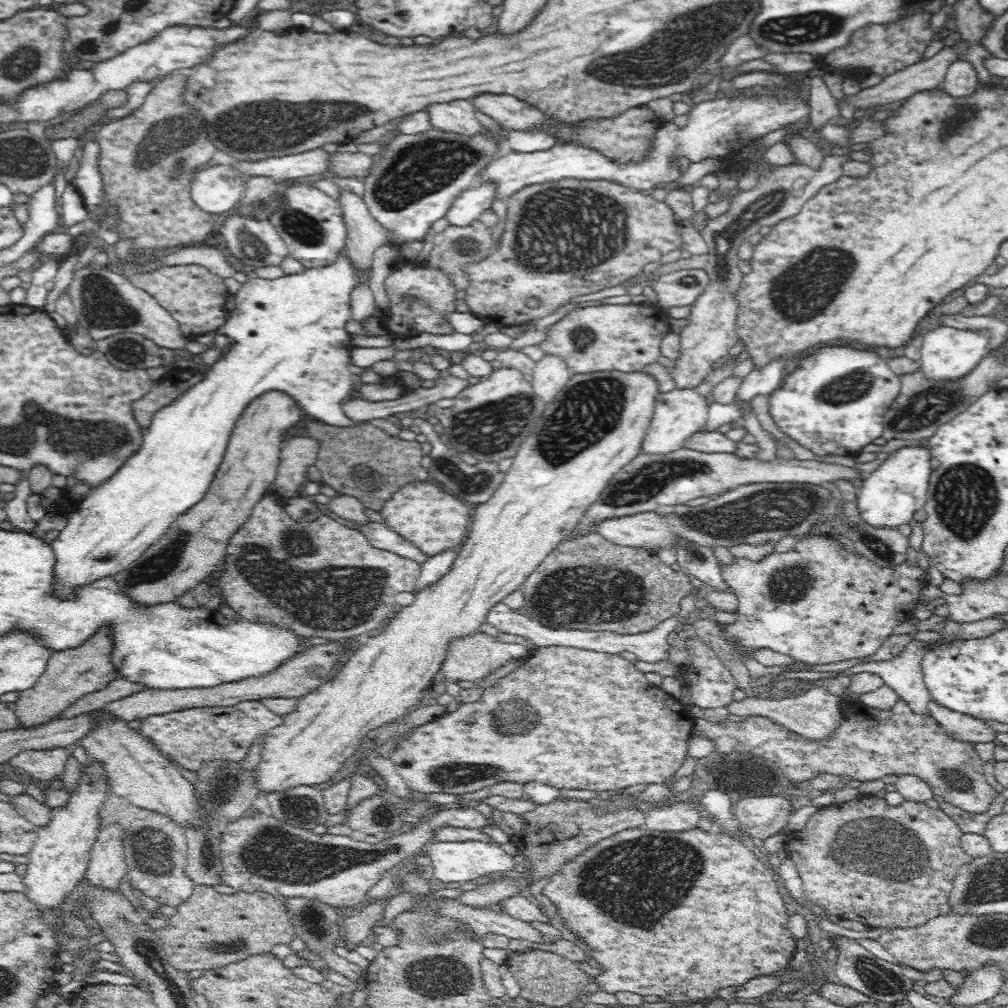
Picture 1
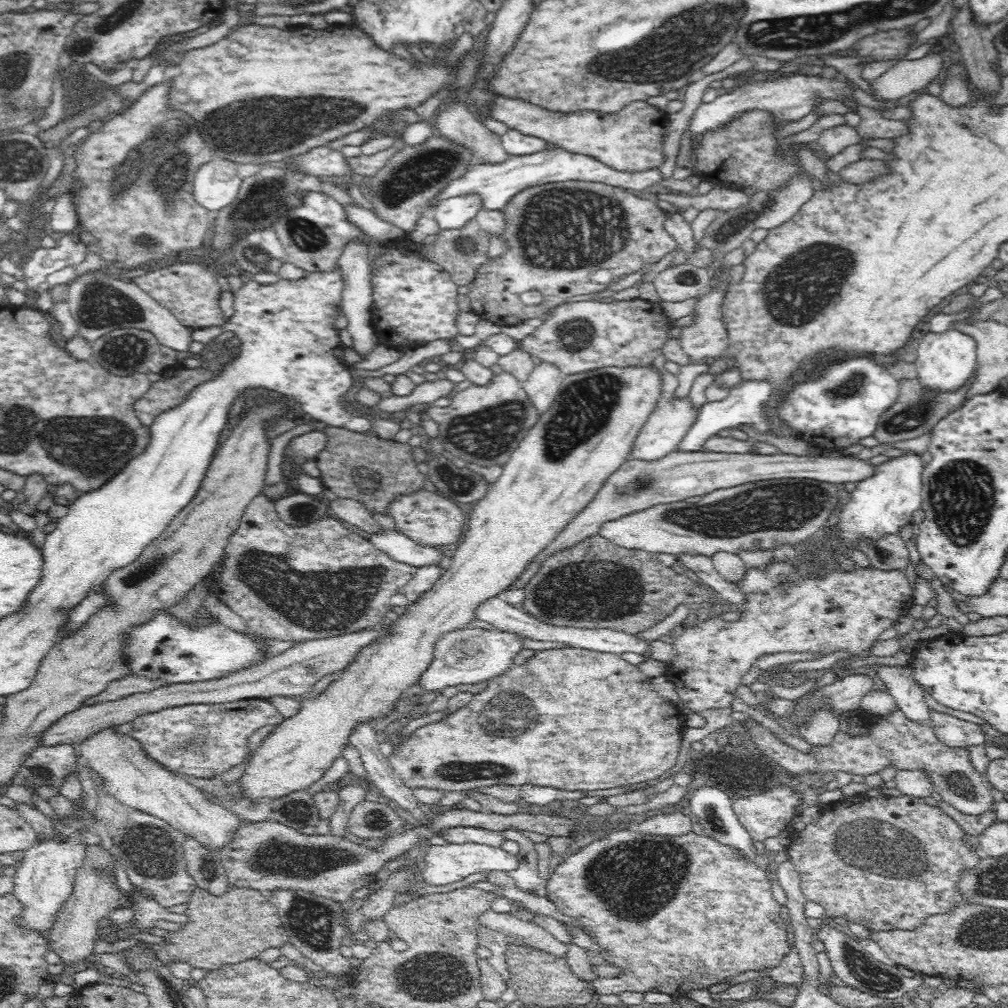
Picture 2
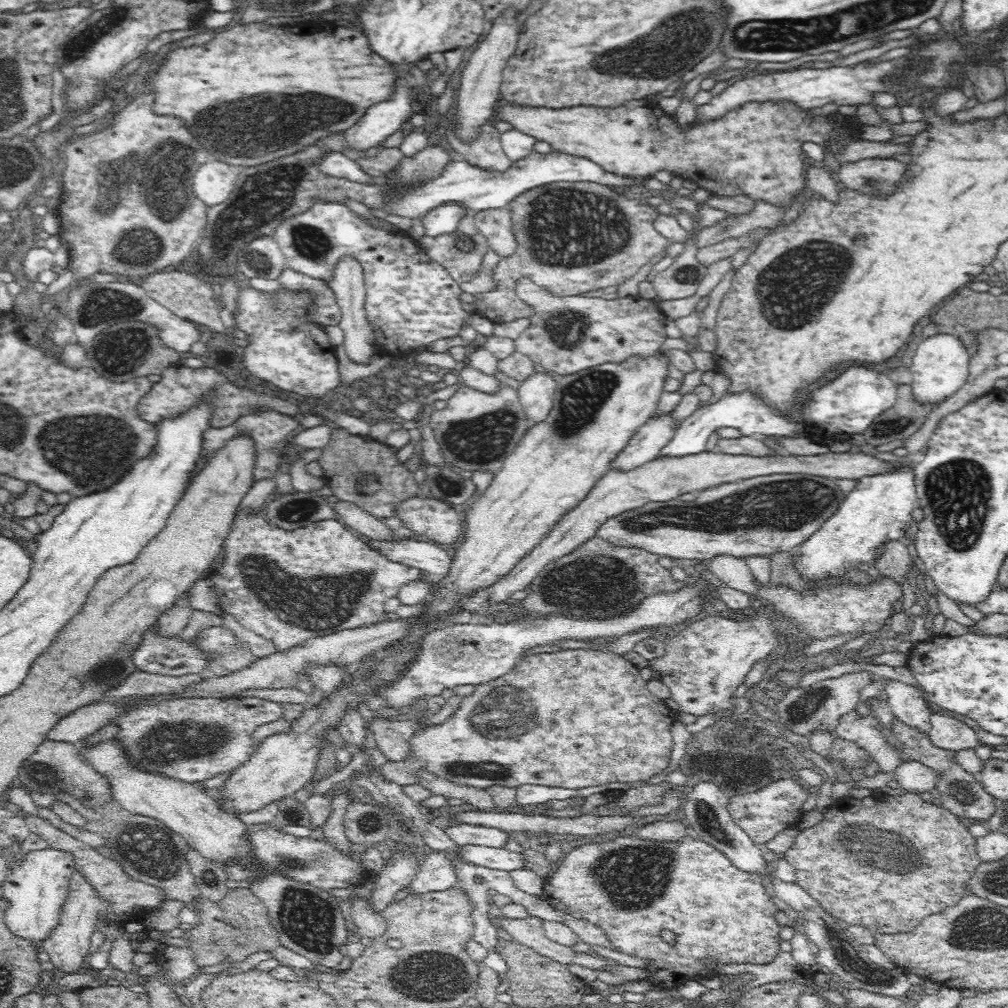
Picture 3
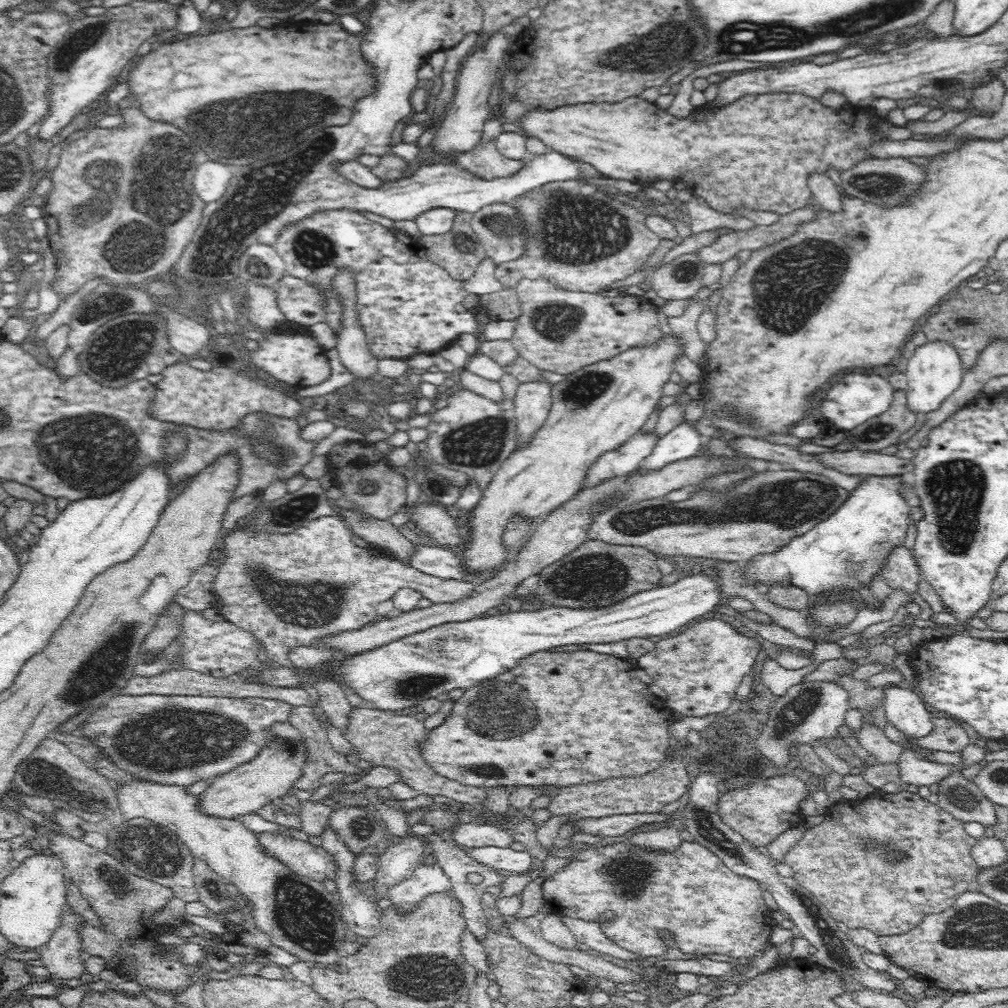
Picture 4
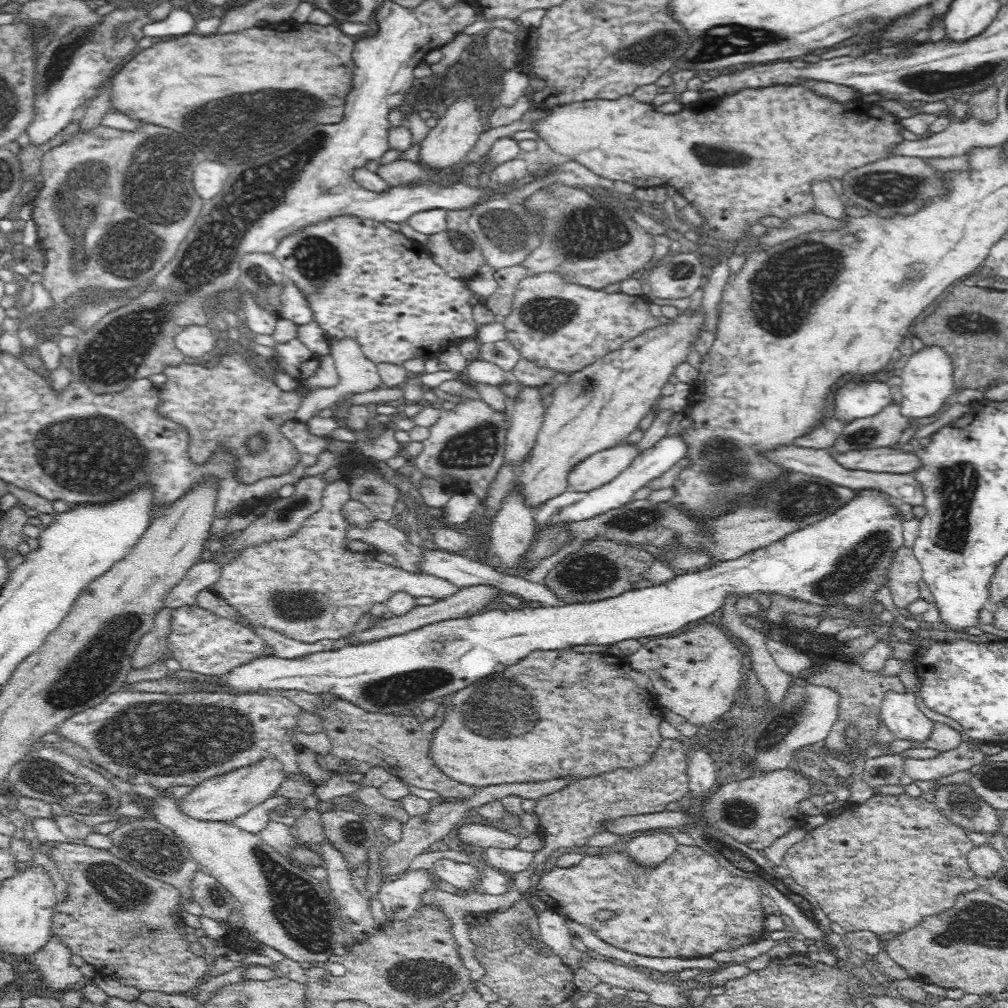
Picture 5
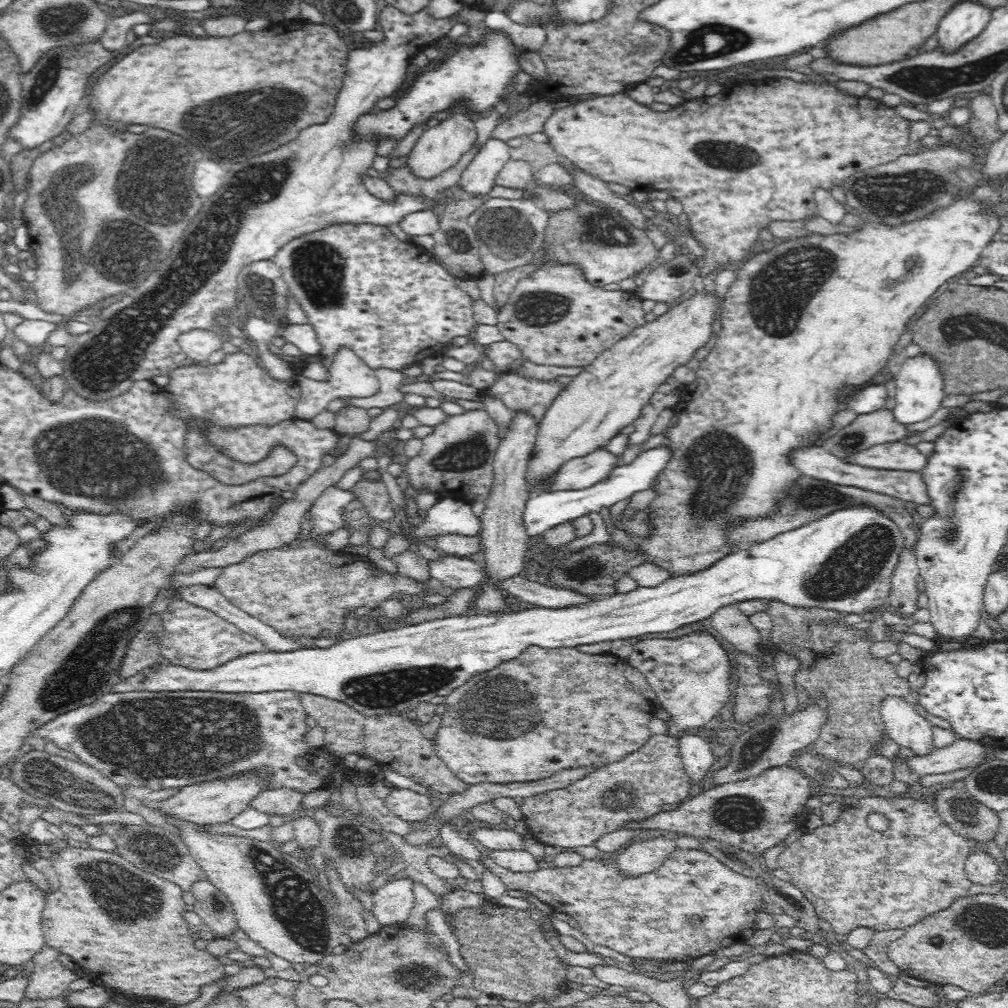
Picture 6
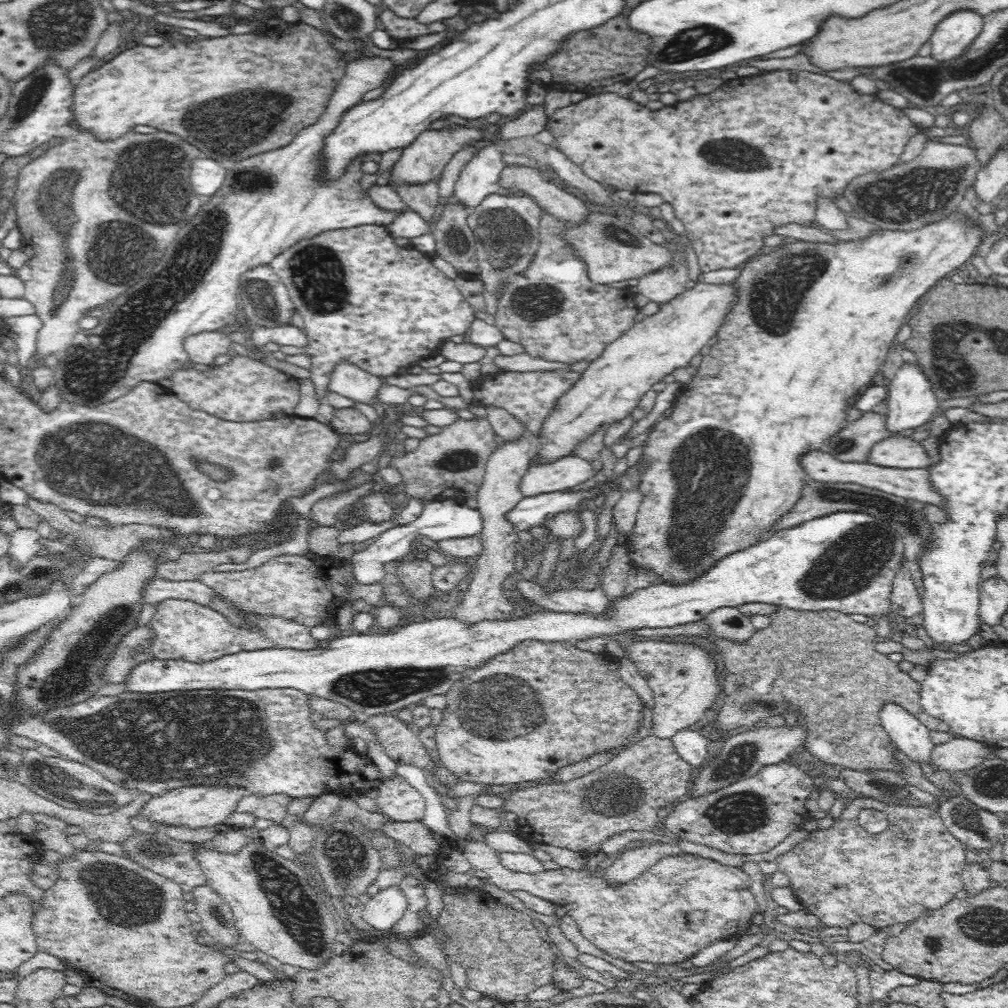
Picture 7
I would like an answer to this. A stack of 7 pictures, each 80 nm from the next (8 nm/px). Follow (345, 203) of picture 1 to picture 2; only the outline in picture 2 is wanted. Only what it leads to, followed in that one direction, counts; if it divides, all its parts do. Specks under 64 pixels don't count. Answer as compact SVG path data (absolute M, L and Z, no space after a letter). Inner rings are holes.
M348 204L344 208L349 213L350 220L353 220L362 230L368 233L370 239L382 241L406 237L406 232L386 220L380 220L373 211L359 205ZM354 244L350 245L342 255L338 257L337 268L341 276L341 291L339 296L339 304L342 307L342 312L346 317L345 329L352 334L351 345L346 350L355 357L362 360L366 358L374 348L376 348L377 339L380 332L373 326L374 315L371 312L371 286L368 263L366 262L366 245Z

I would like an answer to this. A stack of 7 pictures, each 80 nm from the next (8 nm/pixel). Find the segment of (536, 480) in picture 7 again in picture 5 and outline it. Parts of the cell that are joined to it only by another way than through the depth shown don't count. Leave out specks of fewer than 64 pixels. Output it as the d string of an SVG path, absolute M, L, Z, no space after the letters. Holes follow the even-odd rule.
M623 443L584 458L570 468L566 476L568 490L590 492L611 482L624 468L628 468L641 452L637 444Z

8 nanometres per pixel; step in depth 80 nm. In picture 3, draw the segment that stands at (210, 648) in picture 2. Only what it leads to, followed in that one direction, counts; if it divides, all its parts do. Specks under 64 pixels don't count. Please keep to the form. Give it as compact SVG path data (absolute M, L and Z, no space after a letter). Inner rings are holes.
M156 627L146 632L140 648L136 648L134 663L137 670L170 676L206 671L205 656L199 654L191 641L184 641L178 635L174 638L159 638L155 633Z

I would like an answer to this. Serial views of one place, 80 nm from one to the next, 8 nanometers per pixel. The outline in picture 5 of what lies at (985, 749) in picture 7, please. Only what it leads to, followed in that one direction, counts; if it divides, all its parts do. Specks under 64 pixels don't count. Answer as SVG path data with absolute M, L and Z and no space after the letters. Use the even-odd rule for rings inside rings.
M964 739L952 750L939 751L934 758L904 758L903 773L914 780L942 778L982 763L984 752L973 740Z

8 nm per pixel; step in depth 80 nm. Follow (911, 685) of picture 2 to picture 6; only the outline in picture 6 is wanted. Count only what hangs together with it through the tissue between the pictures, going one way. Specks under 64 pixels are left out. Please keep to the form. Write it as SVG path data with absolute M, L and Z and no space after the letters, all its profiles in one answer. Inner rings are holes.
M888 696L881 701L879 710L886 733L900 748L914 752L916 756L928 756L934 749L933 727L925 718L922 718L904 699Z

